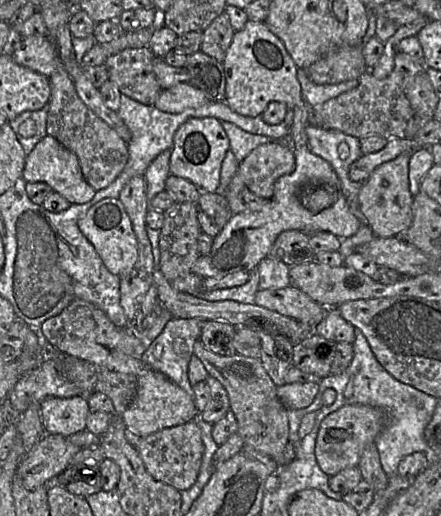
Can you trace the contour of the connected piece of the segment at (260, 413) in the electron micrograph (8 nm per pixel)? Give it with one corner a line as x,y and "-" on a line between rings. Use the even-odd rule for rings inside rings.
197,340
193,355
198,357
208,372
209,377
217,379
225,388
232,411
237,420
237,434
246,446
271,457
278,463
289,442
289,422
287,407
277,396
277,388
266,372
260,358
241,354
221,355
207,349

